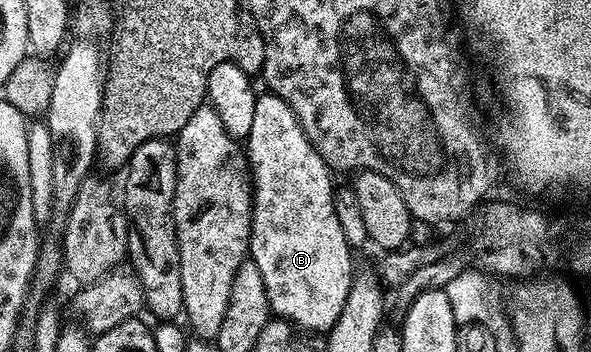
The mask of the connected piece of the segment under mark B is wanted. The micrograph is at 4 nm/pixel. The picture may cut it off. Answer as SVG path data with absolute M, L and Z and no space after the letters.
M263 94L256 99L253 130L249 130L245 138L245 151L253 177L249 256L264 279L270 311L276 317L290 320L300 329L308 328L303 329L308 333L326 333L337 322L353 283L353 249L345 234L341 234L341 222L337 222L335 193L333 183L331 184L332 173L319 157L319 151L308 142L293 110L279 96Z

